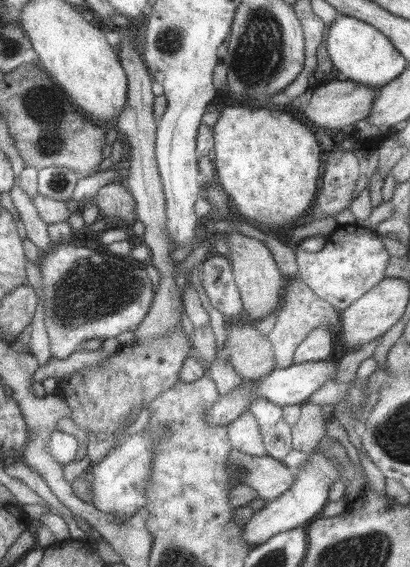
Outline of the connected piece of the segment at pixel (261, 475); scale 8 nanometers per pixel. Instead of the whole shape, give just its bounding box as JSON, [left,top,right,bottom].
[227,449,297,502]

